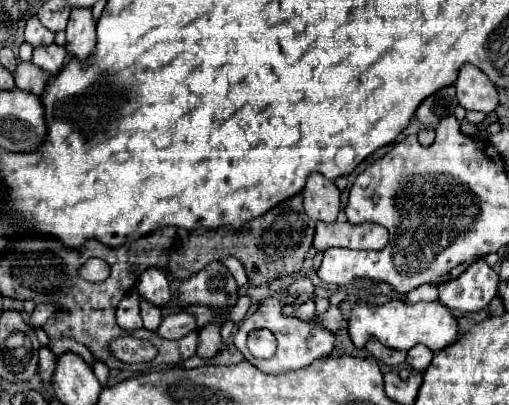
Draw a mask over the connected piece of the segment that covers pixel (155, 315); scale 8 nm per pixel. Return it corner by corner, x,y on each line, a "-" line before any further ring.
141,296
141,316
147,330
157,330
157,324
161,322
161,310
143,296

